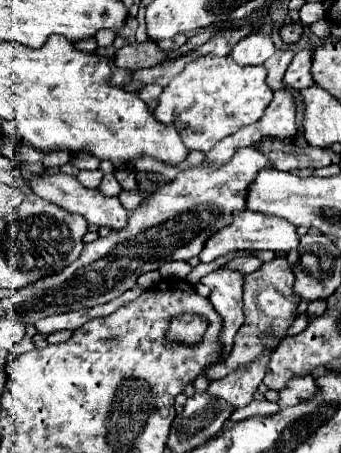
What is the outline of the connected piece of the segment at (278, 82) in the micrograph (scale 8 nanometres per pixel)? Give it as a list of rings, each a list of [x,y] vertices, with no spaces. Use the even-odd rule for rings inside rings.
[[[275,52],[273,58],[269,58],[269,62],[263,64],[267,70],[267,84],[271,86],[273,92],[285,88],[283,74],[285,74],[291,58],[293,58],[293,52]]]

